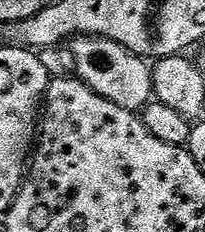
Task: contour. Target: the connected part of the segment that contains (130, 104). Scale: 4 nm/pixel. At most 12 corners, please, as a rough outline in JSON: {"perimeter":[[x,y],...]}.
{"perimeter":[[101,37],[71,42],[75,76],[139,114],[152,65]]}

